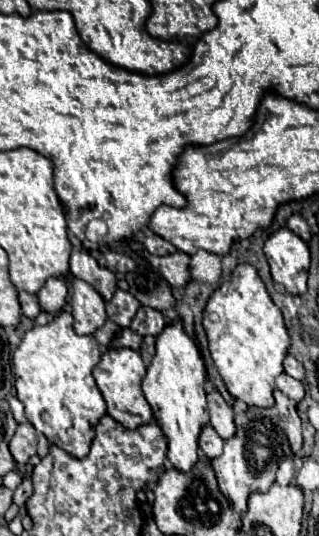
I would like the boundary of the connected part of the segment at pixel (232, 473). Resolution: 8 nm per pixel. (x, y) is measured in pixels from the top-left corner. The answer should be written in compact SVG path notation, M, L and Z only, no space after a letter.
M276 390L276 404L272 408L248 408L246 414L236 416L236 434L224 442L222 456L212 460L218 488L230 500L230 508L246 512L250 492L268 492L274 484L274 474L280 460L296 454L302 448L302 422L296 404Z

